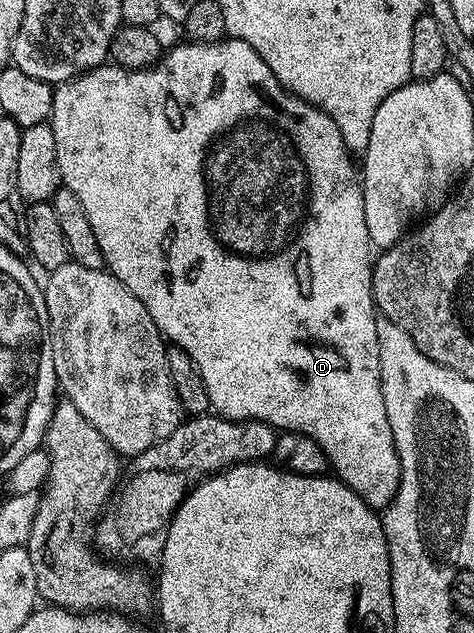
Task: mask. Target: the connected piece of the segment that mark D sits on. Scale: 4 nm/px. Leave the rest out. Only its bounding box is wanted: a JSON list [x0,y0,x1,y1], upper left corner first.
[49,38,401,511]

